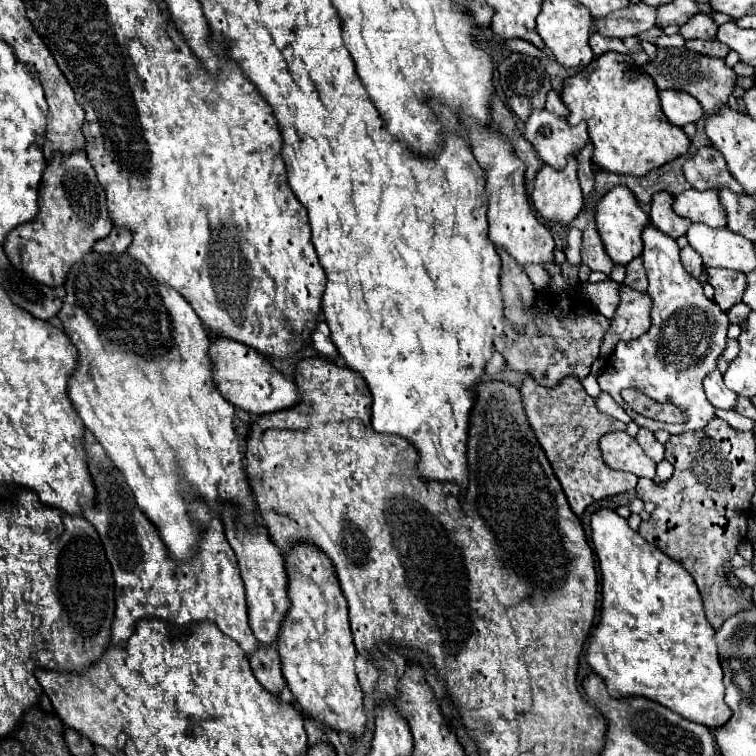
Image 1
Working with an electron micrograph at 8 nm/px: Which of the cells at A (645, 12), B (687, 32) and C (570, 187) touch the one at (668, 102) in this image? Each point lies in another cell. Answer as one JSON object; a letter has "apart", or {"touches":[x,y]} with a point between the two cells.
{"A":"apart","B":"apart","C":"apart"}

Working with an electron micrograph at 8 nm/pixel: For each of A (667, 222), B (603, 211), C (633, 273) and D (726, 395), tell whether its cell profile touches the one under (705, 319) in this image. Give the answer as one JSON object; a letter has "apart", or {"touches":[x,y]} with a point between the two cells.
{"A":{"touches":[662,231]},"B":{"touches":[641,239]},"C":{"touches":[645,272]},"D":{"touches":[704,390]}}

